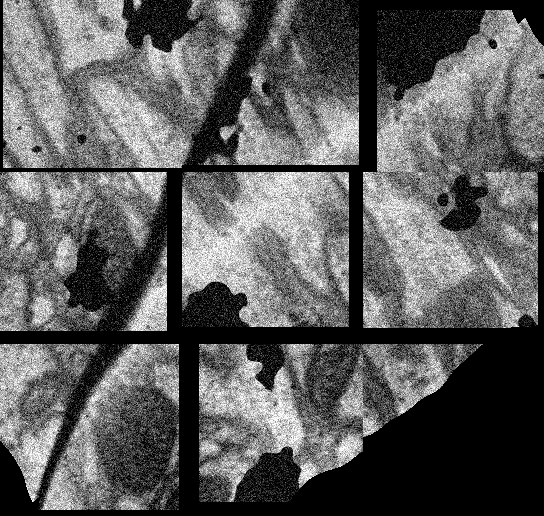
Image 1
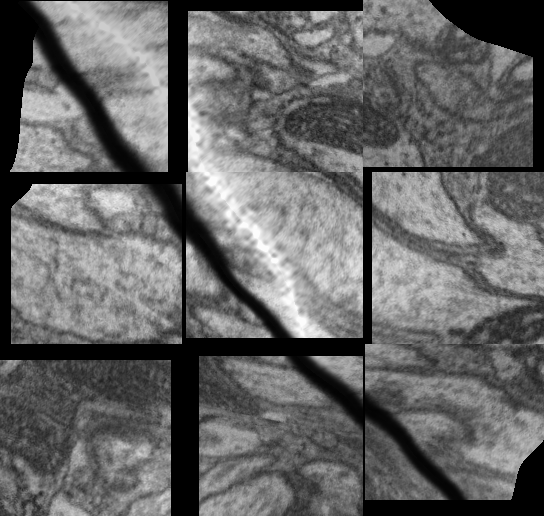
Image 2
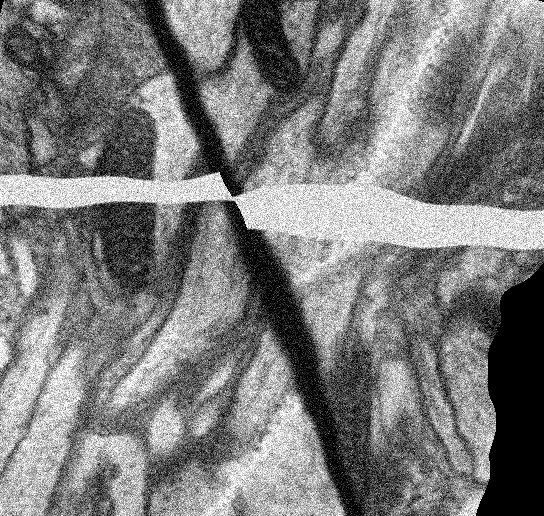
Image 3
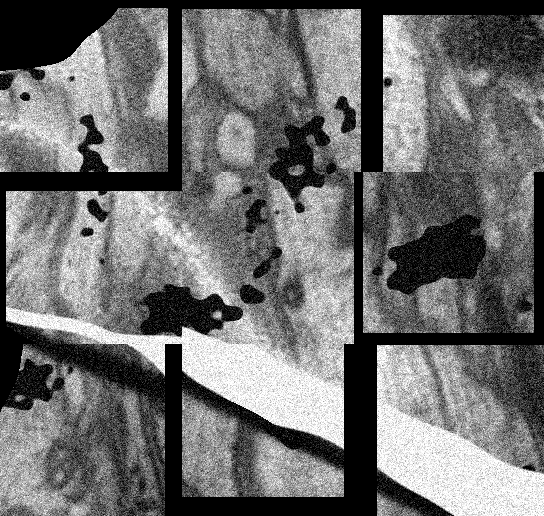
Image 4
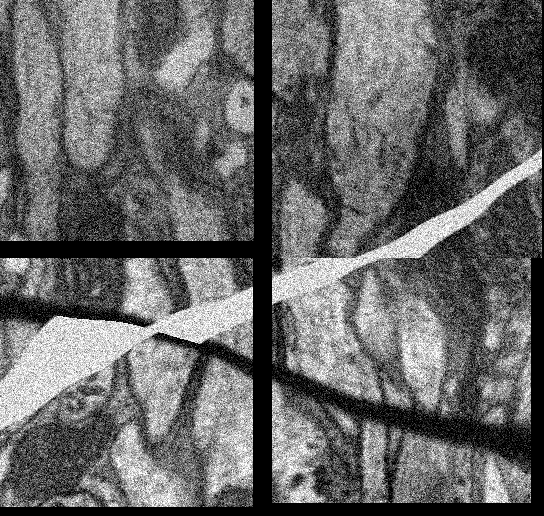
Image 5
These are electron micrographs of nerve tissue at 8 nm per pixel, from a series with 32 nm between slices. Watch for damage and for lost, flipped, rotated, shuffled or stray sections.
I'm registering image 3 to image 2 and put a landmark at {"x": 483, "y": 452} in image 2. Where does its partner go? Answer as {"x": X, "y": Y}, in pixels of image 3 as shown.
{"x": 414, "y": 17}

